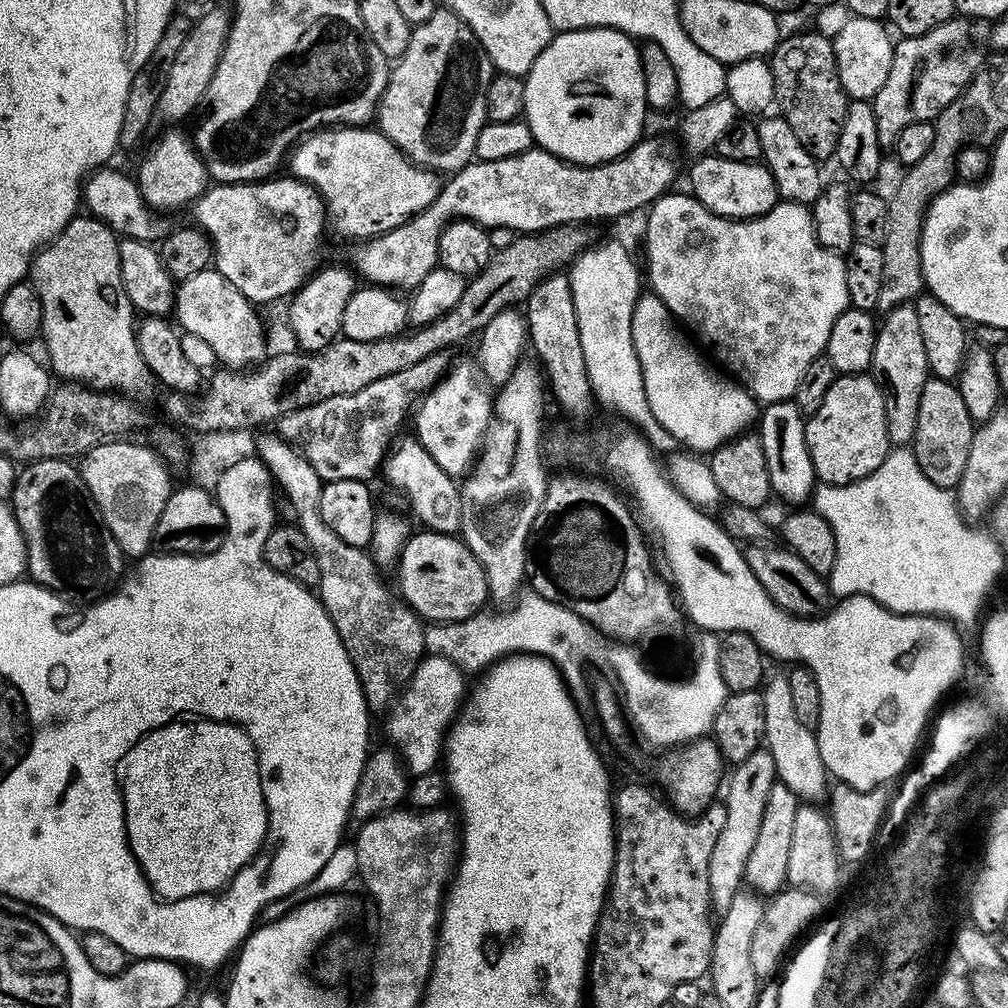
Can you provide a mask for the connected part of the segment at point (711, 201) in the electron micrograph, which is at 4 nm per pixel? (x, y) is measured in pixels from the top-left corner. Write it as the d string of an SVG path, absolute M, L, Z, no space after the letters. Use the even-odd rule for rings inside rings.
M705 154L691 163L692 169L688 172L688 180L692 183L691 195L702 206L706 206L706 210L722 218L753 220L756 216L764 216L780 200L774 174L770 174L768 165L763 162L730 162L730 158Z

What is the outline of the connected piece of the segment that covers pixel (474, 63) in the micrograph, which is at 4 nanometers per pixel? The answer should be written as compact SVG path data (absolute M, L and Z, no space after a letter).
M443 6L437 7L436 13L430 19L413 27L412 37L406 50L401 54L399 60L395 61L394 67L389 71L388 88L384 91L383 101L378 109L378 121L380 120L378 130L386 139L394 142L396 149L403 152L413 164L418 164L421 168L426 168L430 172L451 174L460 168L465 168L476 155L478 134L488 120L488 115L486 114L486 90L490 86L493 75L492 59L484 53L484 47L476 41L476 36L470 30L470 26L466 26L466 22L462 22L462 18L458 18L455 14L448 11L447 8Z

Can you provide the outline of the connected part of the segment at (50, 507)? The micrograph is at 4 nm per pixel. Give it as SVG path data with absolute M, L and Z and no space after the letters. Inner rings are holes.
M67 459L33 460L25 463L17 471L10 507L25 540L28 541L27 575L35 583L49 588L65 601L84 599L87 601L89 598L103 597L105 593L119 585L126 572L126 567L124 568L126 557L118 546L114 534L110 534L110 526L106 526L98 506L92 500L81 469L77 465L75 468L72 464L75 463Z

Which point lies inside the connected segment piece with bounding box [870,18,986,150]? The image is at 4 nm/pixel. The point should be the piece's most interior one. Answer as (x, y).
(922, 82)

